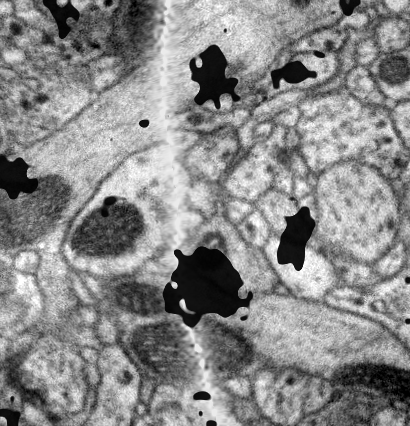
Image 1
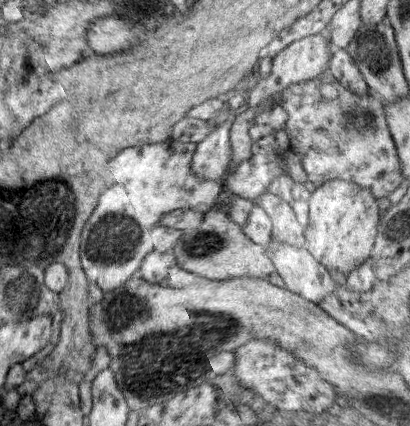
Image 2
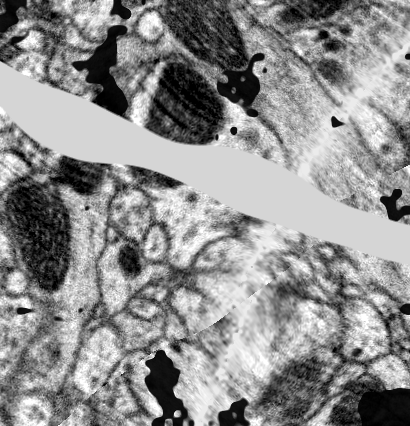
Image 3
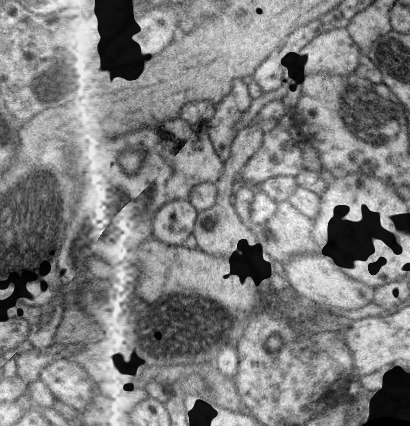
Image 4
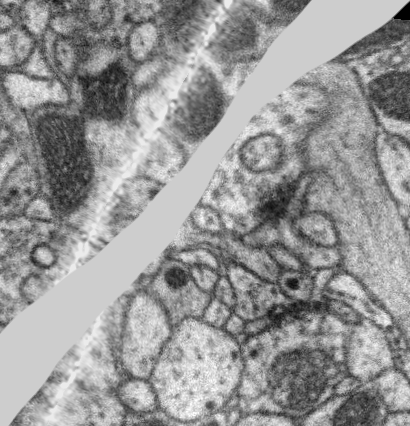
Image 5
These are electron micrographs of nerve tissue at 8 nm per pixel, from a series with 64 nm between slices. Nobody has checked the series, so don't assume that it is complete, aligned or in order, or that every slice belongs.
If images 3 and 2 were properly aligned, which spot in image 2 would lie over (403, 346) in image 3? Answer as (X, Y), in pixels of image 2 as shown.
(320, 16)

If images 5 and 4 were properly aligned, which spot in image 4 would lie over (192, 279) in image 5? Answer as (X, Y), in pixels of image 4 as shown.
(269, 219)

